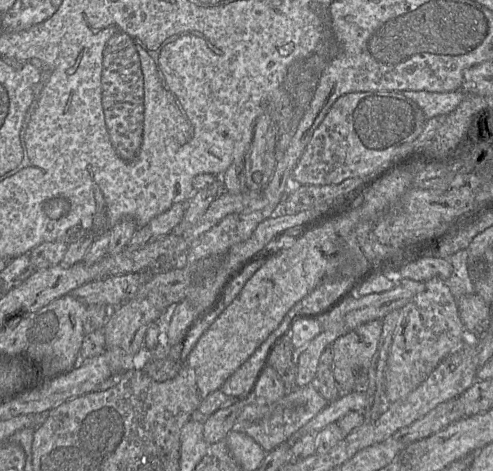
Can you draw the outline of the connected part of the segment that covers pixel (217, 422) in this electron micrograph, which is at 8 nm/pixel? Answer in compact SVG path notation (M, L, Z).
M253 389L250 390L249 395L239 399L238 402L217 410L203 423L203 436L209 444L224 441L228 433L233 431L237 417L252 399L251 392Z

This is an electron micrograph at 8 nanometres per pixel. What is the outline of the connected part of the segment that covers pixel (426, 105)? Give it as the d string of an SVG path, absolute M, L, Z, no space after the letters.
M403 90L394 92L400 92L407 98L416 102L419 105L419 107L423 110L427 120L438 115L445 115L450 113L461 103L462 99L464 98L464 93L461 90L454 92L430 92L415 90Z

